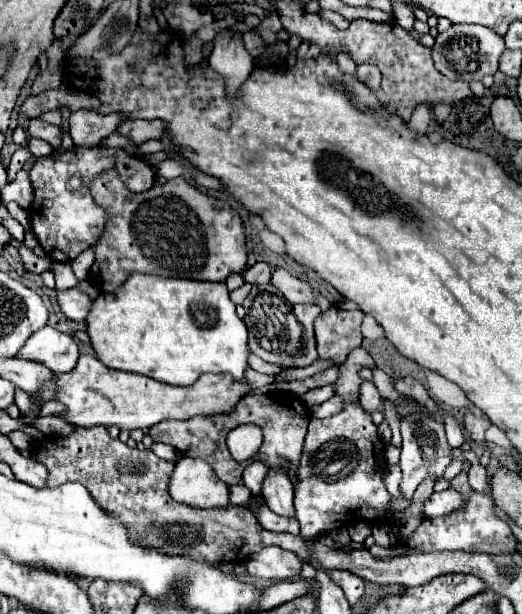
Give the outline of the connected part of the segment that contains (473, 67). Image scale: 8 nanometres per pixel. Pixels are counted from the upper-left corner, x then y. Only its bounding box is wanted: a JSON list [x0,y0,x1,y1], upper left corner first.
[432,23,504,81]

